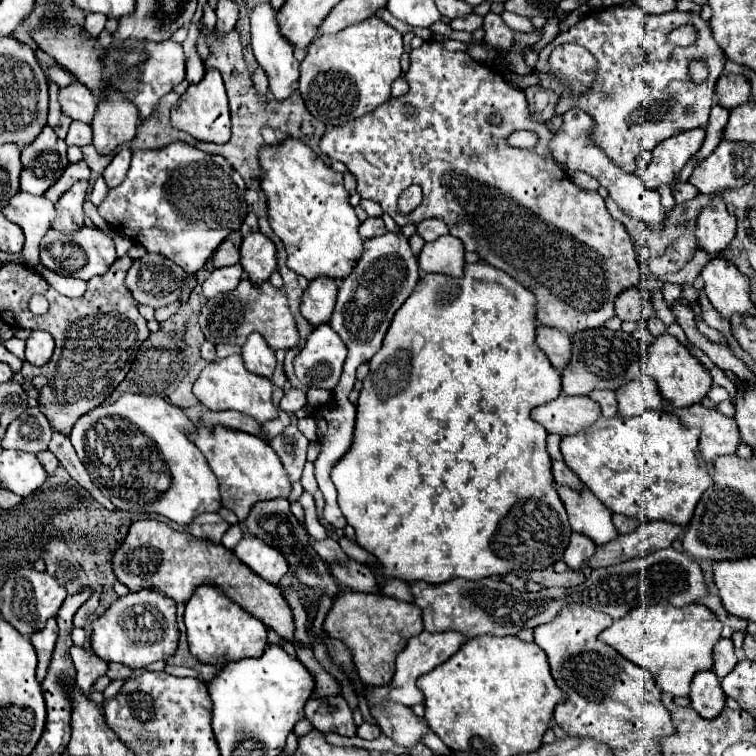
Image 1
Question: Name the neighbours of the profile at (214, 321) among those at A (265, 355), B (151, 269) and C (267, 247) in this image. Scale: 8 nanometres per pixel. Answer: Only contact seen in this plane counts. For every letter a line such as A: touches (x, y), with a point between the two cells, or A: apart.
A: touches (261, 336)
B: apart
C: touches (252, 282)

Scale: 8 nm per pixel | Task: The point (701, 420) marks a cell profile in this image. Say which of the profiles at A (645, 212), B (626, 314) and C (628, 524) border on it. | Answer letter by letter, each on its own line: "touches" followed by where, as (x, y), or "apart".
A: apart
B: apart
C: apart

